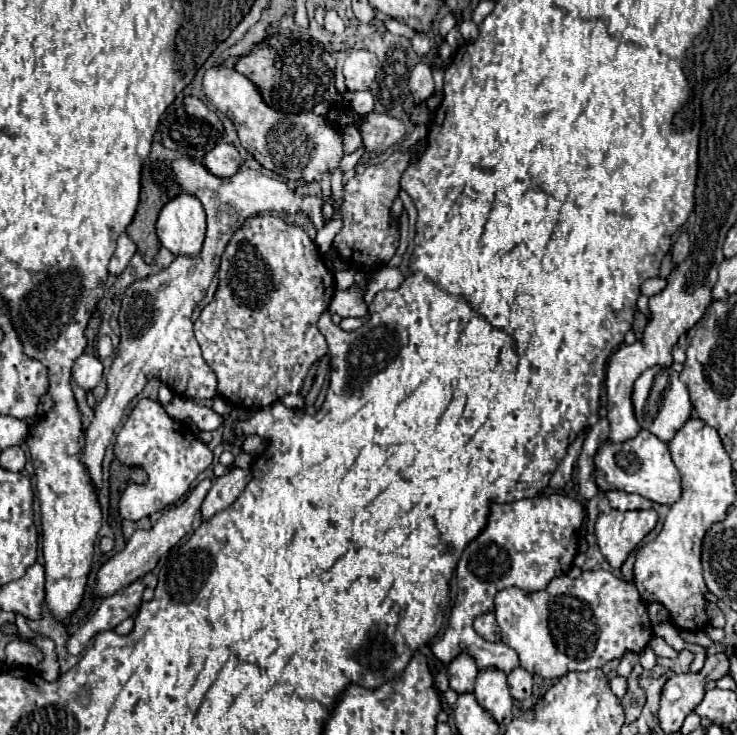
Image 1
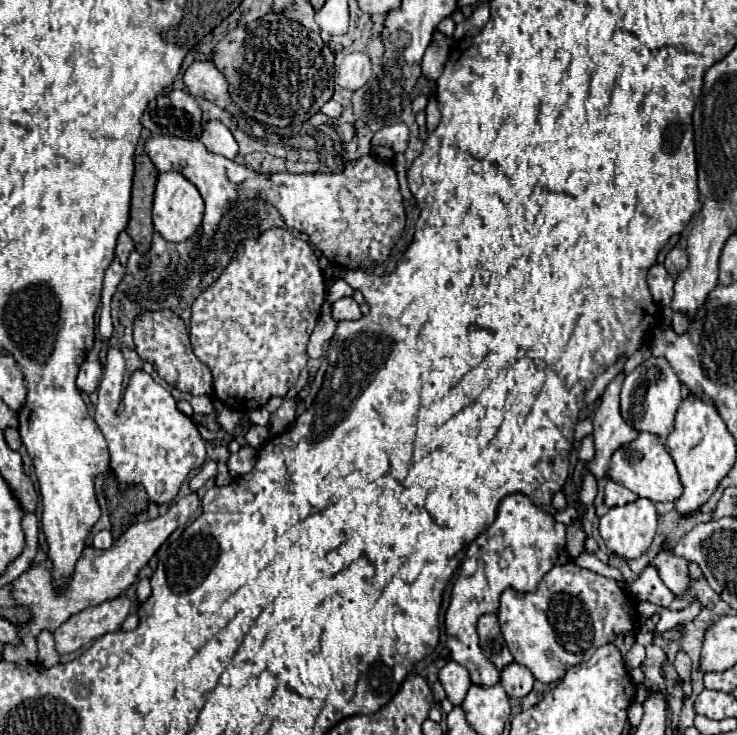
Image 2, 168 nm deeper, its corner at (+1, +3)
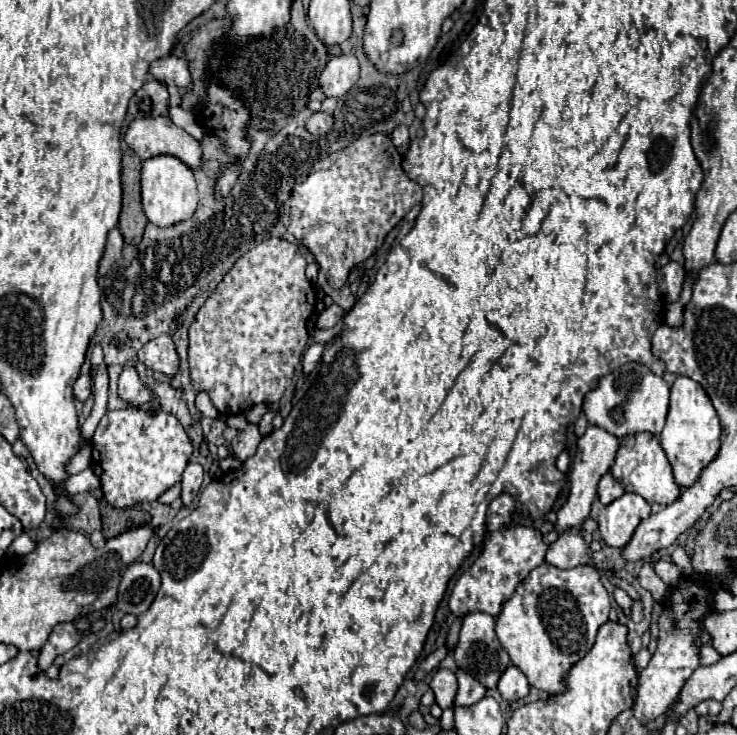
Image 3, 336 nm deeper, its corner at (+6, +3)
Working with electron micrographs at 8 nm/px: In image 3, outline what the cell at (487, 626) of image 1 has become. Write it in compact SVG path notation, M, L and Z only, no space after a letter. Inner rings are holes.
M470 613L464 621L462 621L462 629L460 629L460 639L456 645L456 663L458 667L470 671L476 679L480 679L488 689L494 689L500 675L506 671L506 667L510 665L510 657L504 651L504 647L500 645L496 633L494 633L494 617L488 613Z

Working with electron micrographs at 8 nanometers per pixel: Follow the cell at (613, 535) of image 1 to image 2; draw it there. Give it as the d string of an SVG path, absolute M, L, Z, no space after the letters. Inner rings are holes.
M649 499L611 507L599 523L599 533L605 545L623 559L643 555L657 529L657 511Z

